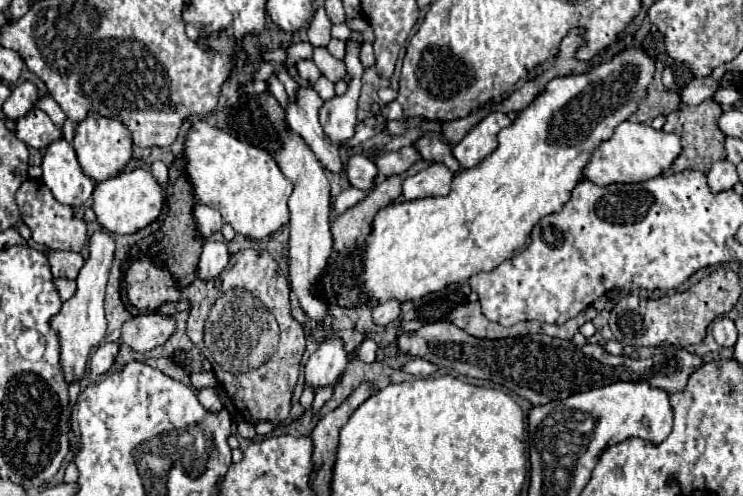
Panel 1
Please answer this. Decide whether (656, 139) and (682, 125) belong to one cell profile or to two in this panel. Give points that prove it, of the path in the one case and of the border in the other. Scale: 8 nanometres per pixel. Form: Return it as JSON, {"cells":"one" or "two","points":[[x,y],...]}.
{"cells":"two","points":[[662,129],[664,132],[678,134],[682,139],[683,146],[682,153],[678,156],[678,159],[674,160],[672,166],[663,175]]}

